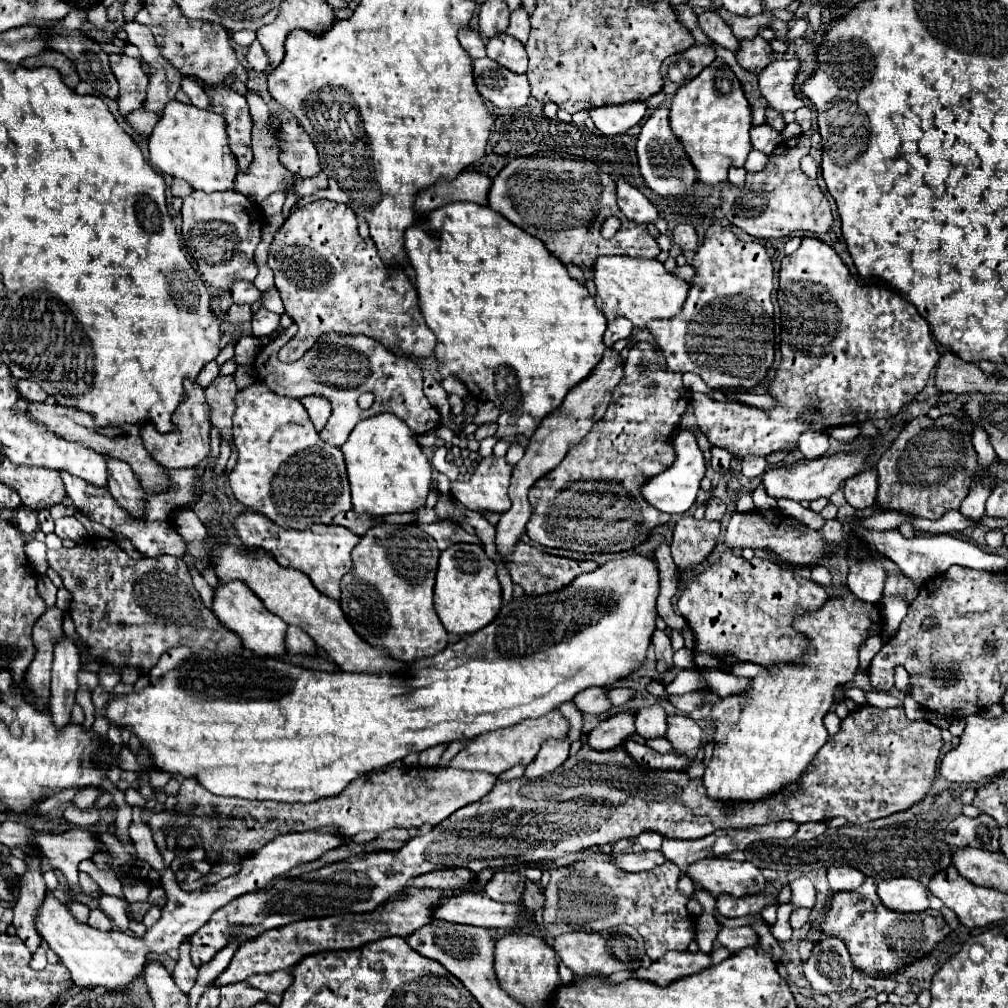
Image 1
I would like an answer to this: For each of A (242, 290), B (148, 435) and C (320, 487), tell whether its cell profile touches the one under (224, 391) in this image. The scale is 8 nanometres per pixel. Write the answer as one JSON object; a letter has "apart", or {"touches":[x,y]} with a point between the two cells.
{"A":"apart","B":{"touches":[206,401]},"C":{"touches":[233,402]}}

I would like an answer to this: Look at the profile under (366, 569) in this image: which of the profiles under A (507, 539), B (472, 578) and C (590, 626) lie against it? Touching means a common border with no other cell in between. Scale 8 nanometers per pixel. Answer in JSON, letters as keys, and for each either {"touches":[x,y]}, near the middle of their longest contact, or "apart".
{"A":"apart","B":{"touches":[433,596]},"C":{"touches":[428,656]}}

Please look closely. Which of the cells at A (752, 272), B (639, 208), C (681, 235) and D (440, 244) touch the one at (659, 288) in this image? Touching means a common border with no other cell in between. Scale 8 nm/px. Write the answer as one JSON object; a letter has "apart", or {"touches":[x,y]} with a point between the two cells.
{"A":{"touches":[677,314]},"B":"apart","C":"apart","D":{"touches":[600,310]}}

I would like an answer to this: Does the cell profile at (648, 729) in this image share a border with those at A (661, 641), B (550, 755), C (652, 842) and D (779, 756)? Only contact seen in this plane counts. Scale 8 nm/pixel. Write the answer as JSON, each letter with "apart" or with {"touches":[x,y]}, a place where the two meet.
{"A":"apart","B":"apart","C":"apart","D":"apart"}

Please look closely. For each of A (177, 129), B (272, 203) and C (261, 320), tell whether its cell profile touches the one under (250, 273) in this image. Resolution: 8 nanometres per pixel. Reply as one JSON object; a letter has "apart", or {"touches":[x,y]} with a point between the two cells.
{"A":{"touches":[214,191]},"B":{"touches":[260,210]},"C":"apart"}

